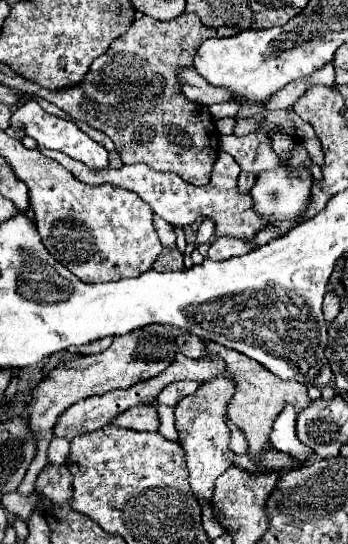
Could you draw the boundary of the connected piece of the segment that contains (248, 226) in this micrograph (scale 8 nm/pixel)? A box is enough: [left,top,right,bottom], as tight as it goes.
[40,149,268,243]

